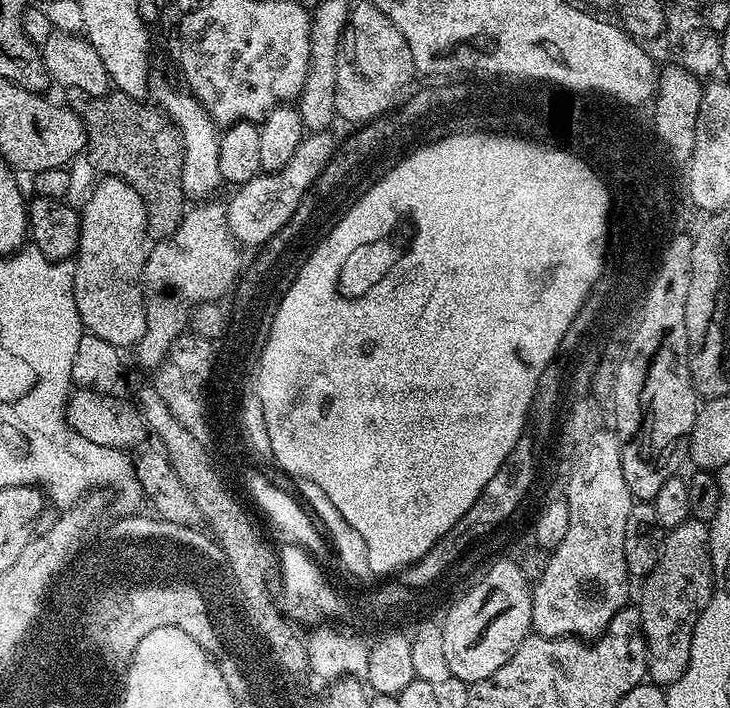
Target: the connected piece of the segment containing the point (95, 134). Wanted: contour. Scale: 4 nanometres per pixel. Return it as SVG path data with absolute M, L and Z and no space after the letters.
M112 90L107 96L99 98L76 98L76 101L71 101L70 107L88 129L86 156L92 159L93 166L100 174L117 176L119 180L125 180L130 186L134 186L134 190L138 190L148 211L148 235L153 241L159 242L173 236L184 221L186 195L182 184L183 138L181 130L173 124L167 114L159 107L151 108L144 103L148 102L143 99L135 100Z

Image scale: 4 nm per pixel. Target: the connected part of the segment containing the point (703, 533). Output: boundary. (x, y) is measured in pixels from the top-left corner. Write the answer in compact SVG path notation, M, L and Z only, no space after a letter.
M689 518L685 524L667 529L662 540L660 557L650 575L643 577L644 589L640 592L638 607L640 610L640 631L644 633L644 642L648 645L647 679L657 686L670 686L688 669L690 662L690 642L694 638L694 626L702 610L714 595L714 577L712 574L712 554L708 551L709 525L695 518Z

